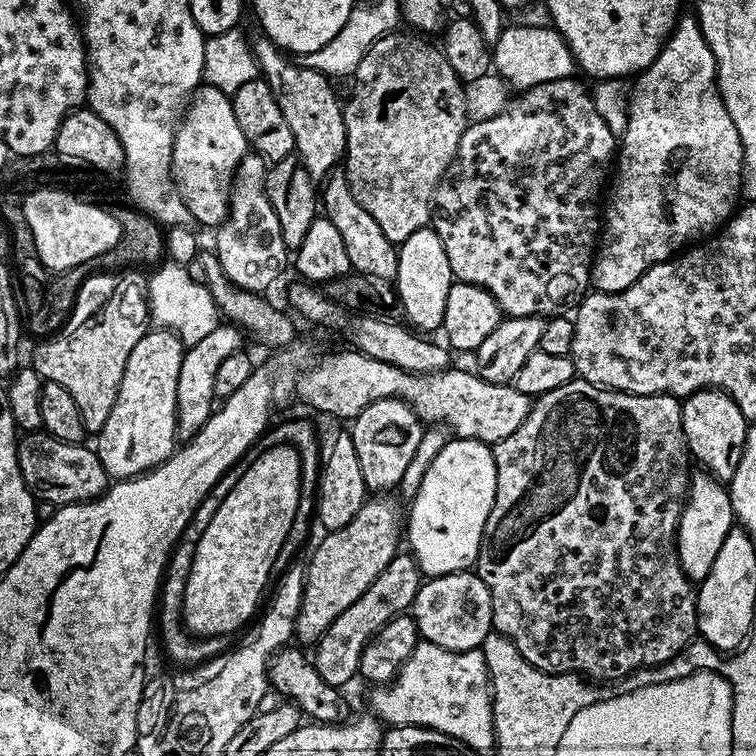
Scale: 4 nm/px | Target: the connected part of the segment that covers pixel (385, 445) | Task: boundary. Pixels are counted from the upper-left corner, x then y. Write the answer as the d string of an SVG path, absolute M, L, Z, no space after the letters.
M382 398L378 402L370 402L366 410L362 410L351 421L350 435L354 442L354 454L358 454L358 466L362 470L362 482L365 489L372 494L388 494L388 491L399 489L402 474L406 474L406 466L410 466L410 458L414 458L414 450L418 450L418 442L422 442L425 425L416 417L416 411L404 400Z

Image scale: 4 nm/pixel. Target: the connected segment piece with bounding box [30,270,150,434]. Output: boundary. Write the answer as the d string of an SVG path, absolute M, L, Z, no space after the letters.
M104 270L84 281L64 327L41 339L30 360L40 377L58 382L58 386L72 395L88 434L100 432L102 426L106 426L106 418L110 418L110 410L114 410L114 398L118 398L126 358L130 358L130 350L138 346L150 328L145 285L132 276L135 275Z

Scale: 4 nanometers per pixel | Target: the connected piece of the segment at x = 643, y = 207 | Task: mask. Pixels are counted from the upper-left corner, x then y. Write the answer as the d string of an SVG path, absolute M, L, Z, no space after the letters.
M681 15L676 22L676 29L668 35L668 40L664 43L664 48L658 54L658 58L654 58L654 62L645 72L639 73L636 82L636 97L632 100L632 109L627 109L625 130L618 144L618 175L614 180L616 193L613 194L612 201L610 201L611 196L607 201L606 215L602 220L602 231L598 237L598 247L595 249L590 269L590 280L597 292L626 290L634 282L638 282L638 278L642 278L642 274L646 274L646 270L650 270L650 266L660 264L663 260L672 259L693 242L700 242L711 237L737 211L736 199L740 196L740 187L744 184L744 176L746 177L744 147L740 141L738 130L734 126L734 118L730 118L730 110L726 106L724 95L720 92L720 84L716 81L716 59L702 34L695 15Z

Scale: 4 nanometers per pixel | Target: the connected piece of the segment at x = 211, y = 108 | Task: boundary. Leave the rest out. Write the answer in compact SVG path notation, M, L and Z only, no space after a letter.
M211 86L197 88L196 95L184 111L184 118L176 130L172 155L174 176L188 203L193 221L205 224L209 230L215 230L223 224L232 203L236 169L249 152L246 138L238 126L238 118L234 118L231 95Z

